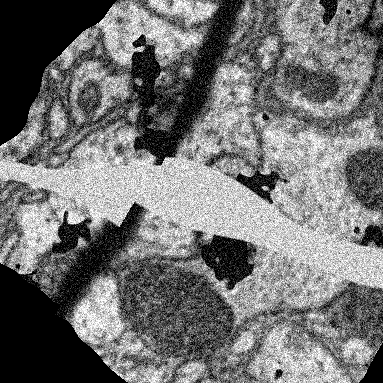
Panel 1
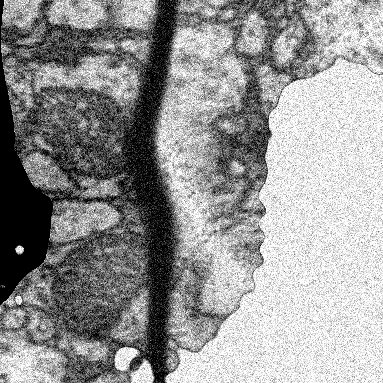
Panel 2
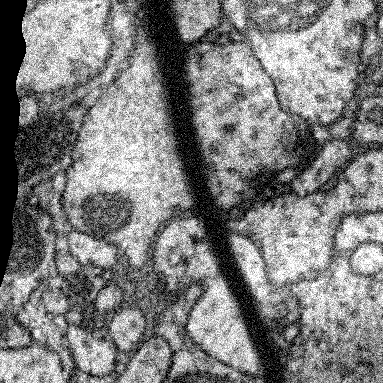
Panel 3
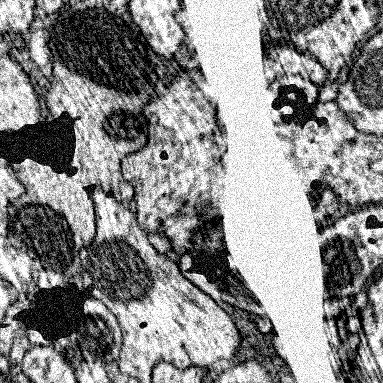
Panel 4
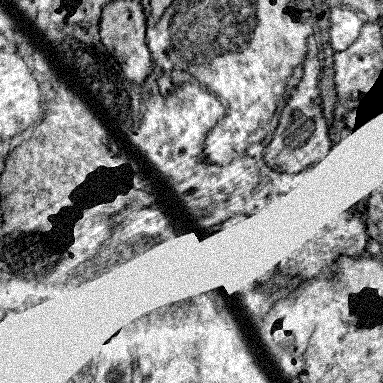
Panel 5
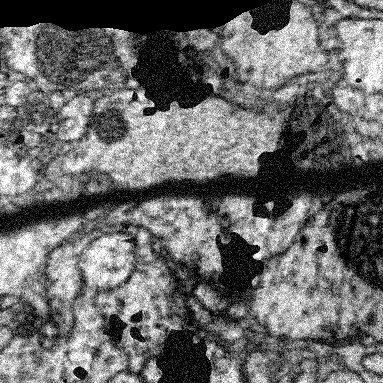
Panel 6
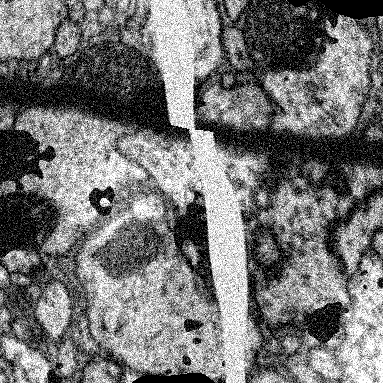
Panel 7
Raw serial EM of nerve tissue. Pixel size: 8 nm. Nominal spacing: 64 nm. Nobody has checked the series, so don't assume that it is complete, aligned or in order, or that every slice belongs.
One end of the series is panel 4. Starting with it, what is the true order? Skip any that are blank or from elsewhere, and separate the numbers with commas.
4, 2, 5, 7, 1, 3, 6

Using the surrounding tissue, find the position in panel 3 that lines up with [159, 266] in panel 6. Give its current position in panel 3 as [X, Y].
[253, 212]

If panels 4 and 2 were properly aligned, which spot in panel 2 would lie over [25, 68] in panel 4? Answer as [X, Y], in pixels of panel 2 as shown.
[107, 369]

